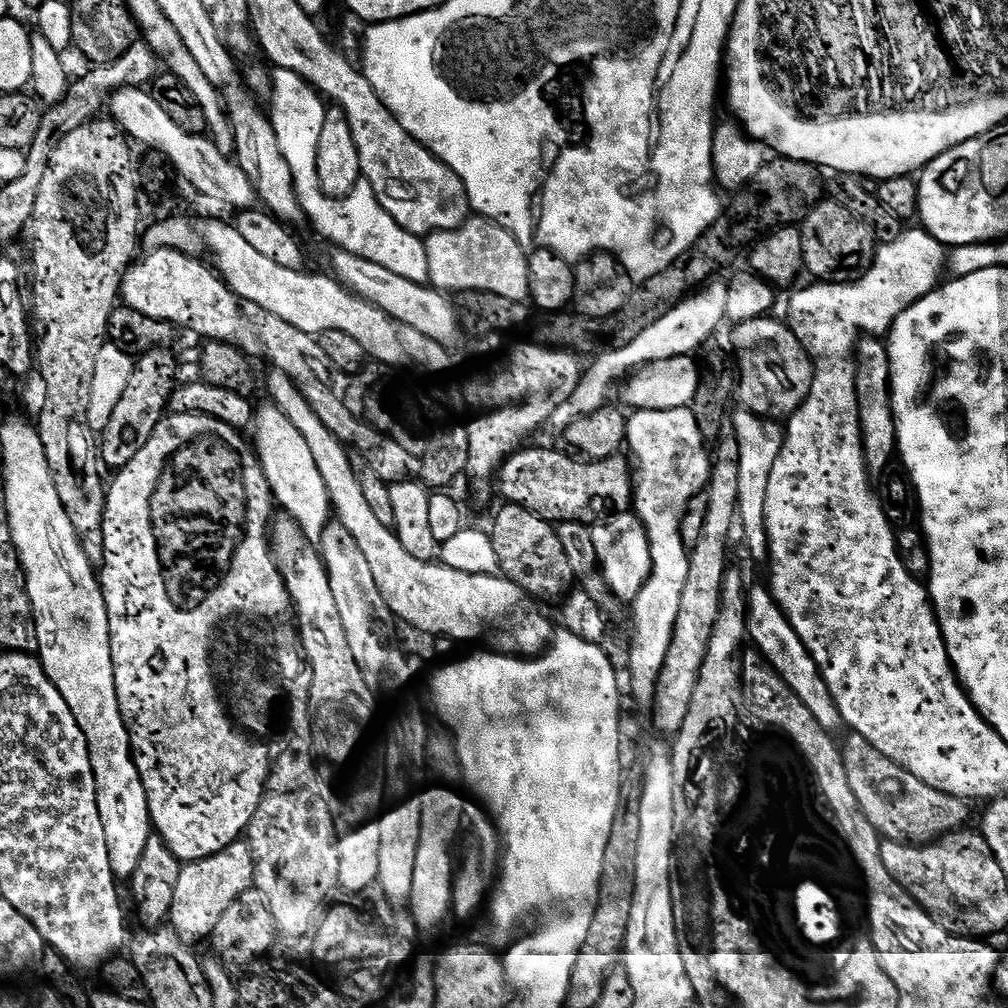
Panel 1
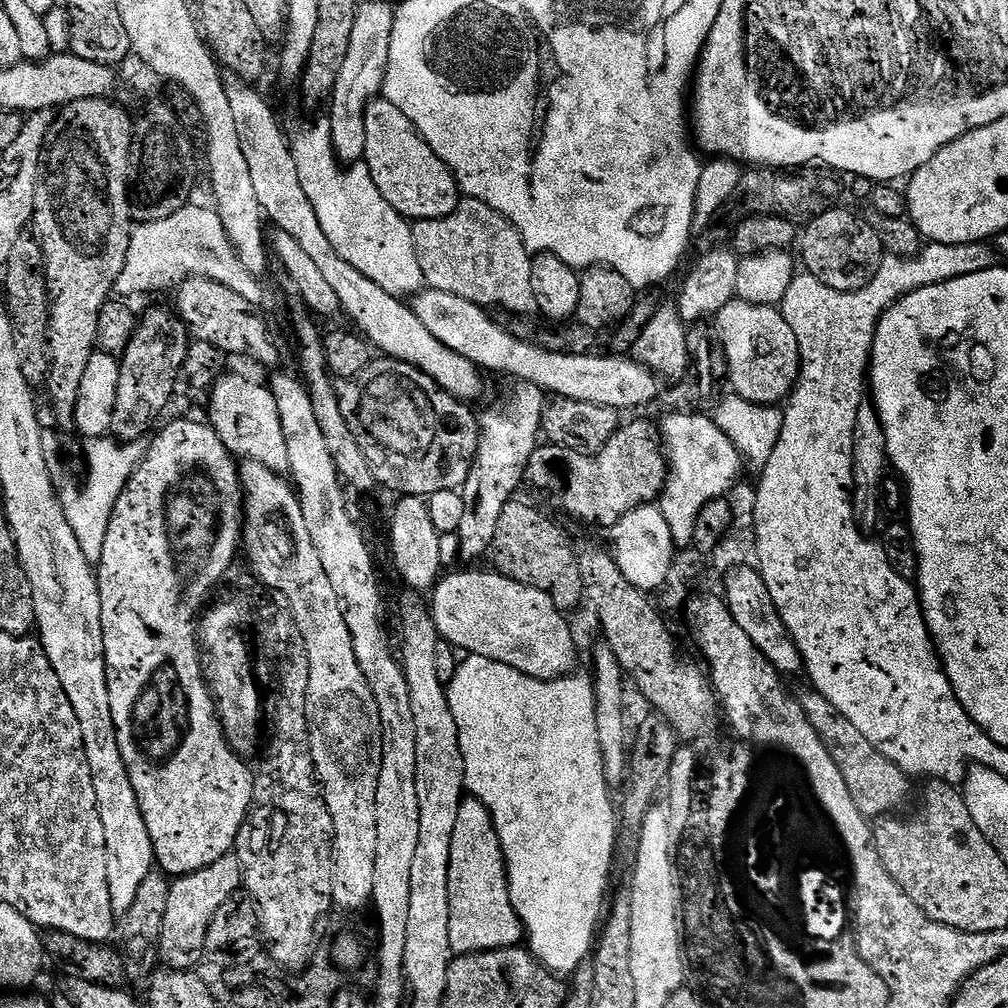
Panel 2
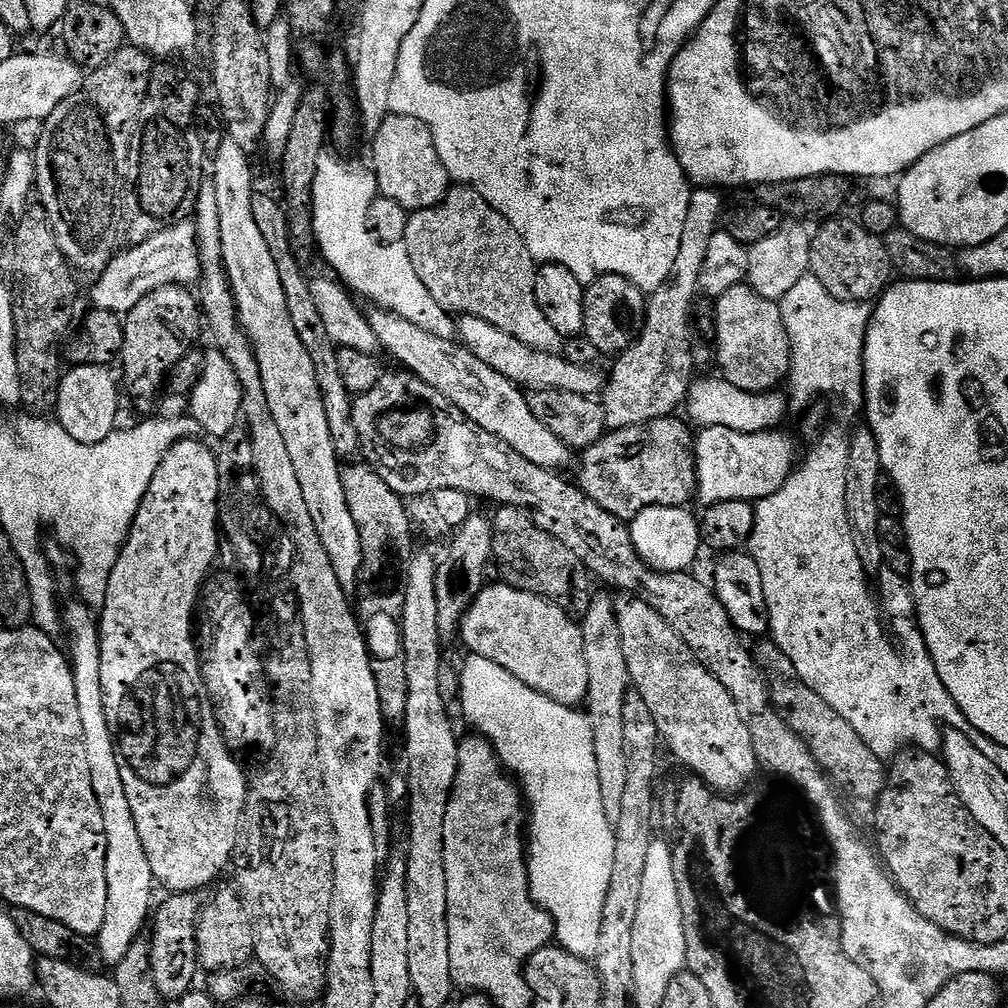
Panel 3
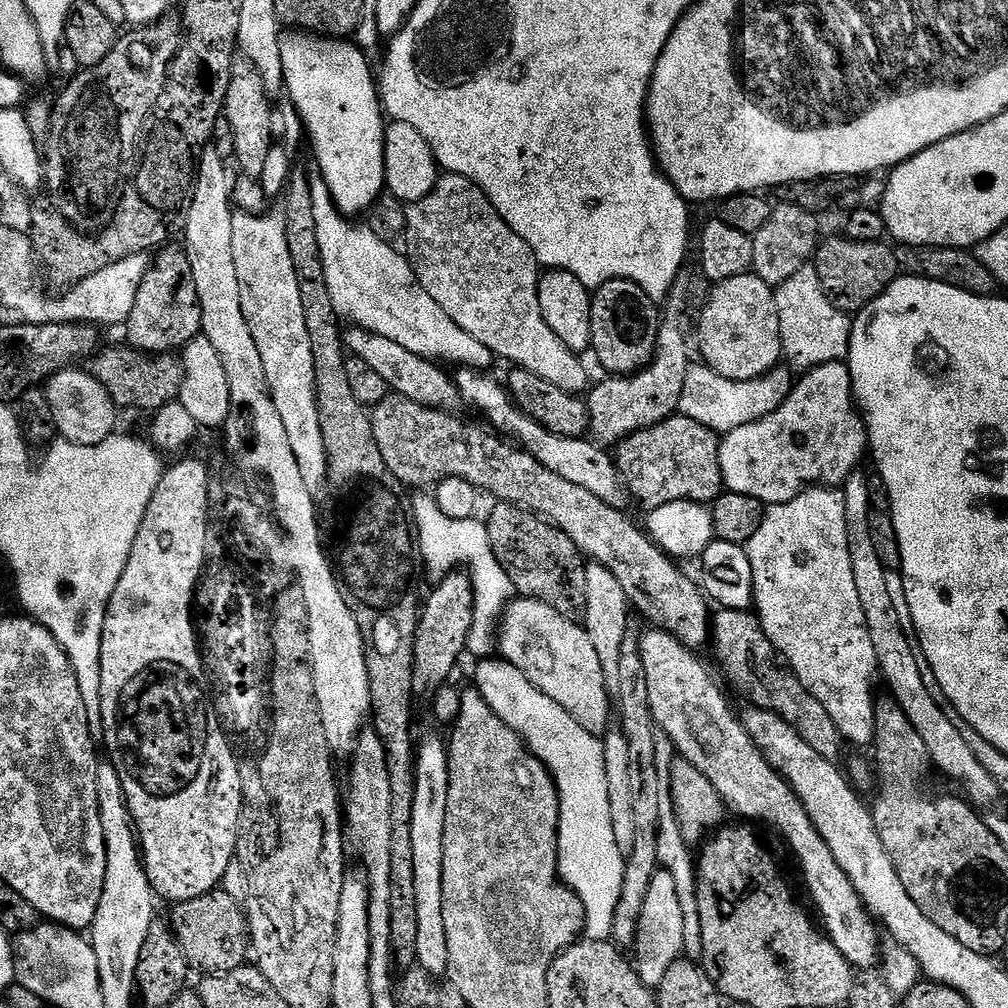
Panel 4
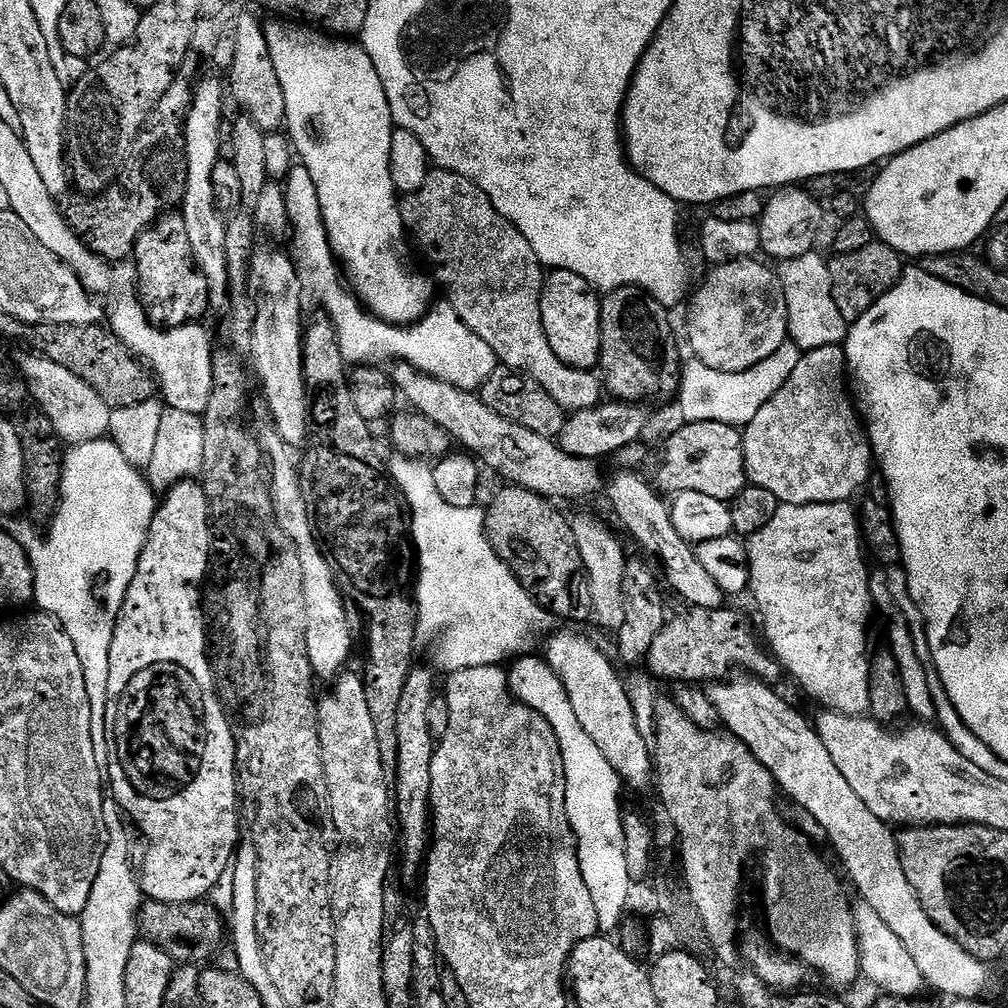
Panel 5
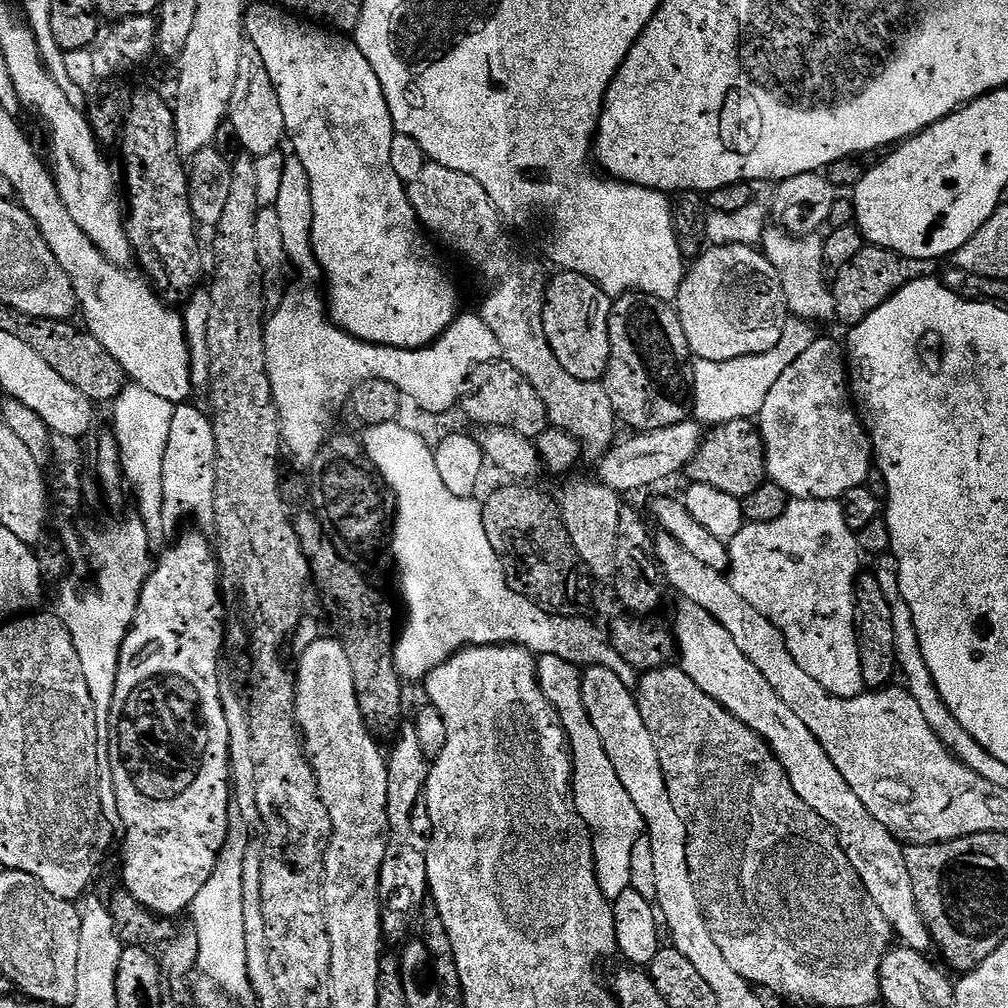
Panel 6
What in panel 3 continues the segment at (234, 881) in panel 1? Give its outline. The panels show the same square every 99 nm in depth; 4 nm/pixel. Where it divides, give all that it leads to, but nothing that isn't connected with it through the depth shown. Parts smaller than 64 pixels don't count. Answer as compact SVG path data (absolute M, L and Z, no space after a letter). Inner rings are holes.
M178 892L165 895L165 900L159 901L154 915L150 920L150 970L154 970L154 983L158 986L161 997L165 1001L178 1002L190 991L193 991L196 980L196 972L201 971L200 959L198 958L198 942L196 941L196 923L200 917L202 907L201 897L195 892Z

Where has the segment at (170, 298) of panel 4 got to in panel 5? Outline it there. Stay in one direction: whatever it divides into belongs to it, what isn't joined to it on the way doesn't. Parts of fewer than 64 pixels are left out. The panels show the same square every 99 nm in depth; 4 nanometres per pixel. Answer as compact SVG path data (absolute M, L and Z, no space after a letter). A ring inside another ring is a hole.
M173 210L160 217L141 234L136 243L134 261L136 260L135 287L138 289L140 305L155 328L177 328L187 324L203 321L204 315L209 315L208 287L204 275L196 266L196 260L190 250L190 237L186 235L186 222L179 211Z

